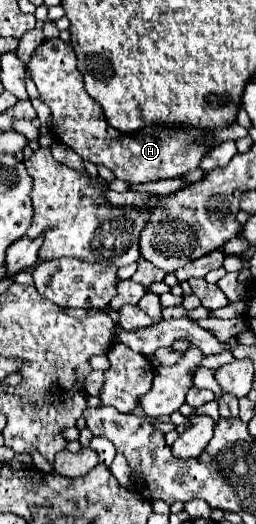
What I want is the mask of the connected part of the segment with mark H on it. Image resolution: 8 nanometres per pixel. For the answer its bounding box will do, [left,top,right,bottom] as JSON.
[29,39,213,183]

